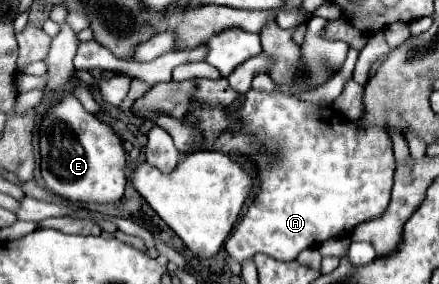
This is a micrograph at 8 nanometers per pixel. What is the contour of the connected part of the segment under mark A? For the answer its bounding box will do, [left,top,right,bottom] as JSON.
[211,16,395,264]

